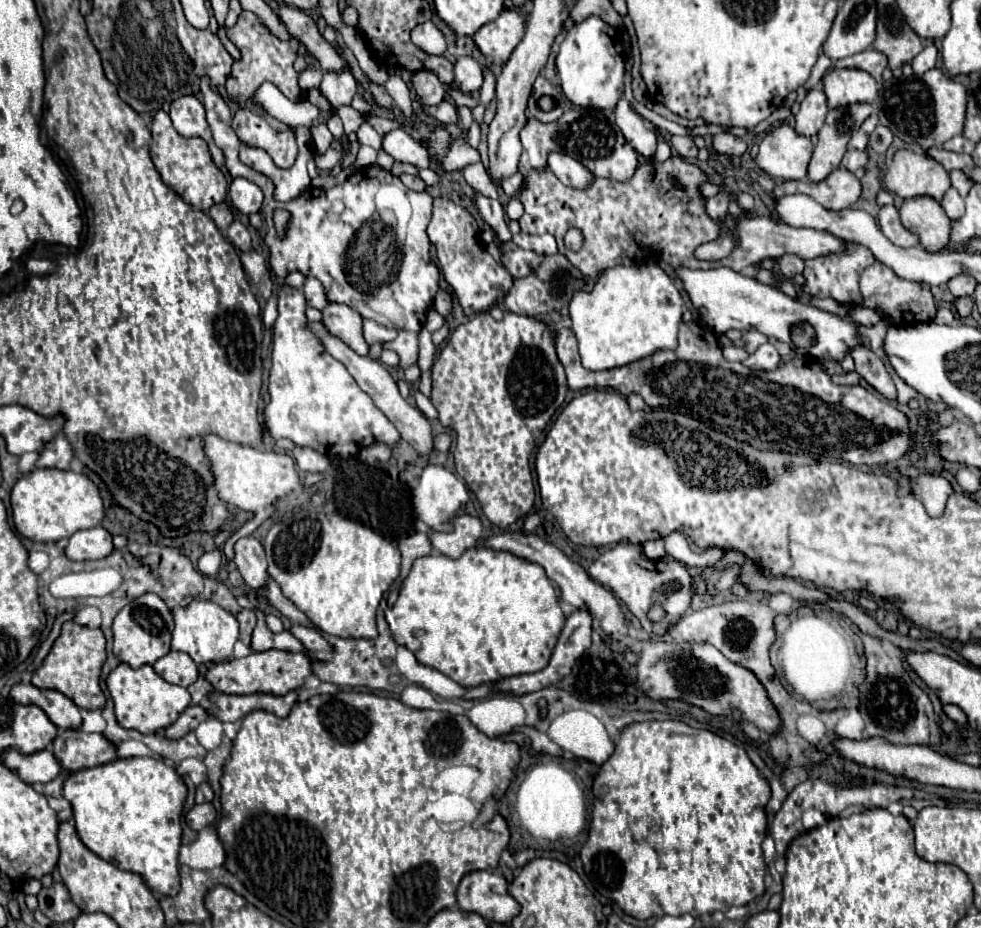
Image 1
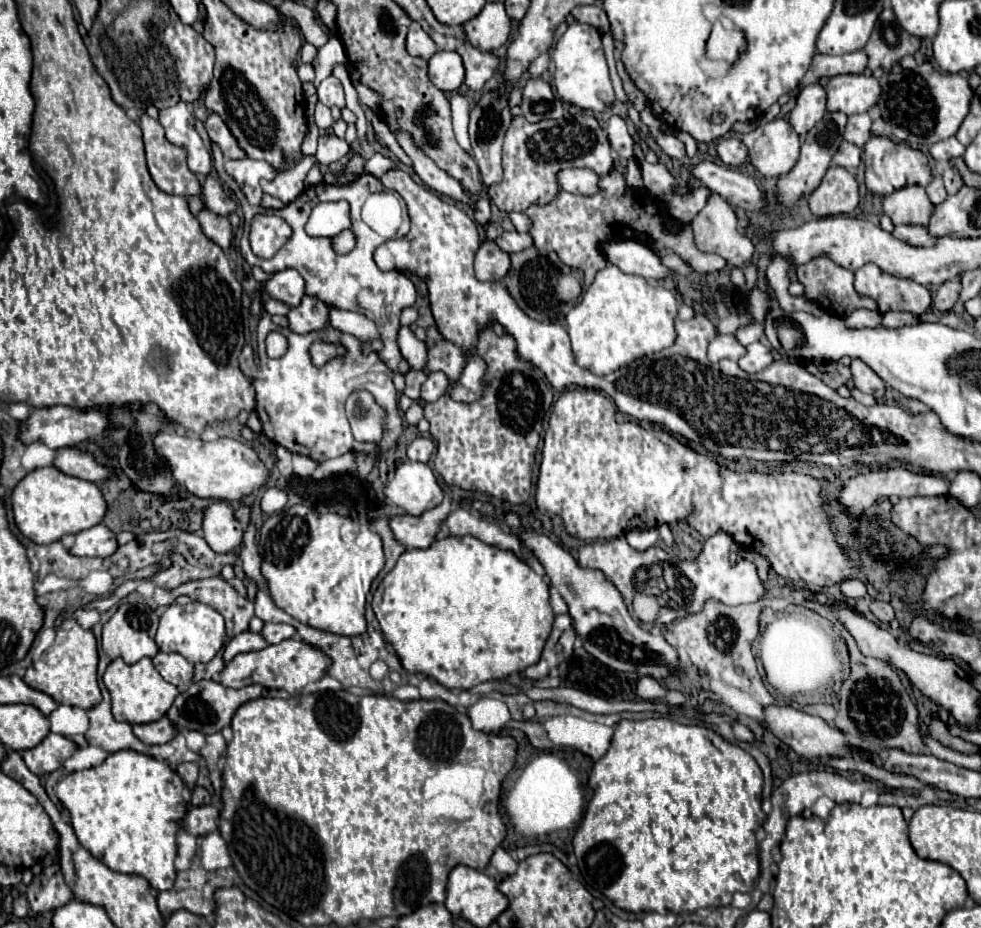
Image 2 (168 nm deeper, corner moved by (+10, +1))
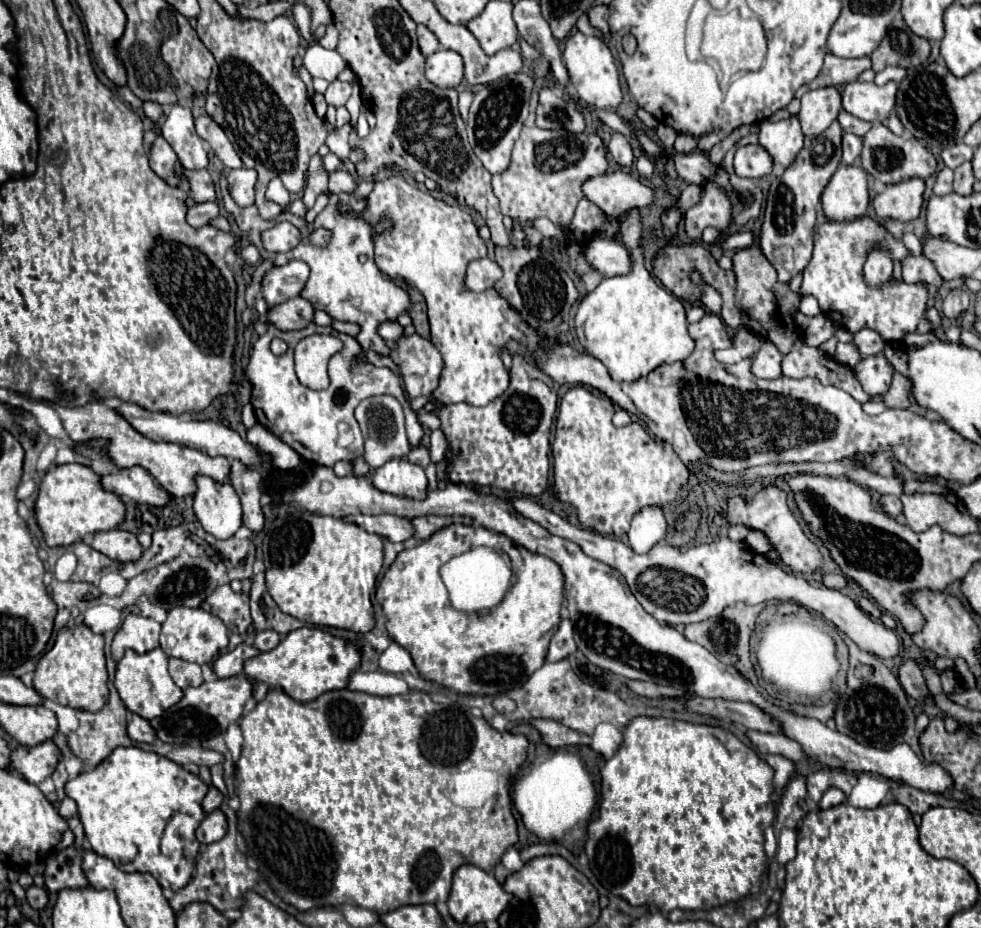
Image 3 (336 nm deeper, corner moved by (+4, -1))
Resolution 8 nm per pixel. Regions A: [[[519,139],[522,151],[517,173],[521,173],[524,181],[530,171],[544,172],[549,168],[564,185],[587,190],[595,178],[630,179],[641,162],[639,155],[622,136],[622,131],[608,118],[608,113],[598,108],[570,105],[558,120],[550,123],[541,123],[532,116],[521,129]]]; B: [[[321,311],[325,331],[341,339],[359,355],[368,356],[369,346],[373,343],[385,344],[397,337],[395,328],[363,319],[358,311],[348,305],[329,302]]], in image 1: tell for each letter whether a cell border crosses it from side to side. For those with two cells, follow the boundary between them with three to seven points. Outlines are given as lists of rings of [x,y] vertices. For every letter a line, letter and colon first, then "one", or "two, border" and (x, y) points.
A: two, border (547, 167), (547, 158), (554, 151), (564, 153), (578, 160), (595, 177)
B: two, border (363, 319), (360, 329), (363, 339), (369, 345)

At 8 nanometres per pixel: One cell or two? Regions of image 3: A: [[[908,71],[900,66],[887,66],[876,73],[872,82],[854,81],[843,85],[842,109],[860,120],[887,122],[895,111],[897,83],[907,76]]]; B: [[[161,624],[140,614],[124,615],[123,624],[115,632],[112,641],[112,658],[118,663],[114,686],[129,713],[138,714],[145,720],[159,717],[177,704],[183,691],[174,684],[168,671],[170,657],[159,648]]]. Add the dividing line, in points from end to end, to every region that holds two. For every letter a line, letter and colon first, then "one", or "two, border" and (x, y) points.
A: two, border (872, 81), (877, 85), (891, 80), (897, 82)
B: two, border (158, 647), (156, 646), (142, 653), (129, 649), (118, 662)

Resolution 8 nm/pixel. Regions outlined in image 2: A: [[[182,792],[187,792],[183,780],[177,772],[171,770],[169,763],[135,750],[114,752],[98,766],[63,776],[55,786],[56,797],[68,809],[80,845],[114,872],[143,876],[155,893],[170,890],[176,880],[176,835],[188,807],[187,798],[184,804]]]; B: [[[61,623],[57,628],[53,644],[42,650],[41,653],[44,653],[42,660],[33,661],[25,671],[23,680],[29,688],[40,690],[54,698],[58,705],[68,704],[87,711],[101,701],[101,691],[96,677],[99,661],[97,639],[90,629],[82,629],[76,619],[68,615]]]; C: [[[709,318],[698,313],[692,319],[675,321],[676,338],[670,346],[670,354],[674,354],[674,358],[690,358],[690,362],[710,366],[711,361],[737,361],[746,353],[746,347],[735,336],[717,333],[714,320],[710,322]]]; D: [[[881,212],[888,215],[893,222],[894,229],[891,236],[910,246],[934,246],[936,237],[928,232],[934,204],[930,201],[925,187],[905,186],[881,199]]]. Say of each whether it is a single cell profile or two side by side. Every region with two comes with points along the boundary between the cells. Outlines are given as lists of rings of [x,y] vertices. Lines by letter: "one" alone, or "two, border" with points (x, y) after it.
A: one
B: one
C: two, border (717, 333), (706, 349), (706, 356), (710, 361)
D: two, border (894, 225), (922, 225), (926, 228)

